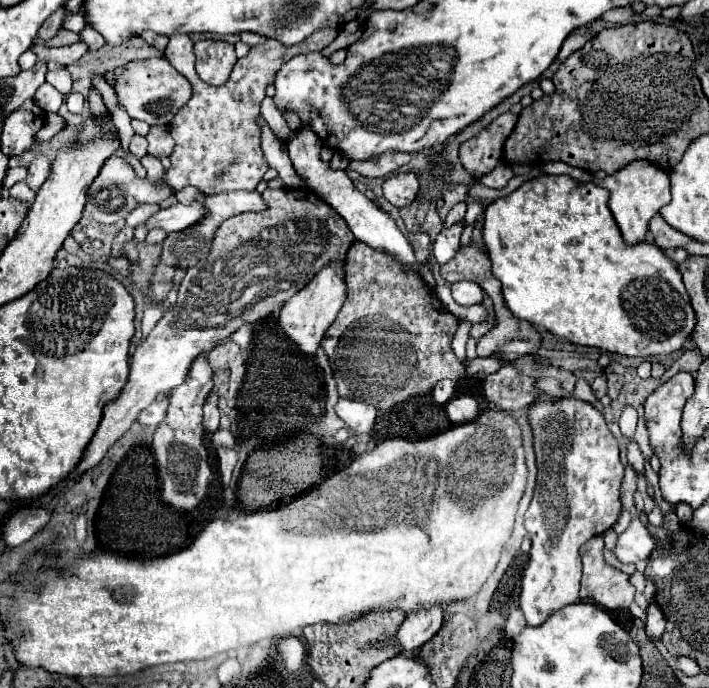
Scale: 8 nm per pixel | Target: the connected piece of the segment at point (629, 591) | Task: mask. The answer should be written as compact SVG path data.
M602 536L590 538L580 548L584 564L580 600L600 604L606 610L628 608L634 600L634 586L630 584L630 576L610 566L604 560L602 548L604 548Z

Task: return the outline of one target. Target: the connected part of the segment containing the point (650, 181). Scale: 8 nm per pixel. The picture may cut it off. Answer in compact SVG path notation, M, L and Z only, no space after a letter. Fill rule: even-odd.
M636 160L636 162L630 162L626 168L618 170L618 174L612 174L604 180L594 178L591 172L582 170L570 166L561 161L546 162L543 166L545 173L550 175L569 175L570 177L577 179L576 181L586 183L593 182L599 186L604 186L610 190L610 200L608 200L608 206L614 214L614 220L622 232L622 238L626 244L634 246L634 244L640 244L640 242L646 242L646 234L648 234L648 224L650 220L660 212L660 208L664 204L670 202L670 178L666 172L662 172L660 168L656 168L654 164L650 162L642 162L642 160Z

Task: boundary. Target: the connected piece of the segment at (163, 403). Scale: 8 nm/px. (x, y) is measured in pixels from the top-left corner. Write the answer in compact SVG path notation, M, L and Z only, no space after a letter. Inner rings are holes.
M164 396L162 400L156 400L150 408L146 408L146 410L142 412L142 418L136 420L136 422L142 424L142 420L150 420L150 422L160 424L160 422L164 420L164 416L166 416L166 408L168 408L168 396Z

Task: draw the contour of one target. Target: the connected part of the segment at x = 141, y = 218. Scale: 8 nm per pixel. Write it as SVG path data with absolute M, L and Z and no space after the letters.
M139 204L126 217L126 225L136 228L138 225L145 223L146 220L148 220L159 209L160 206L157 204Z

